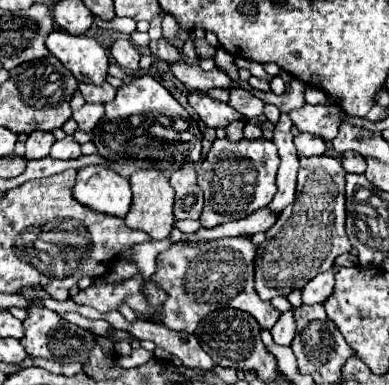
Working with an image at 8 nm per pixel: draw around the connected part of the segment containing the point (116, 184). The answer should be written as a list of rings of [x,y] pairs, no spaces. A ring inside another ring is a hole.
[[[85,167],[79,171],[73,197],[103,213],[103,215],[115,215],[125,217],[131,207],[131,187],[125,177],[115,173],[109,167]]]

